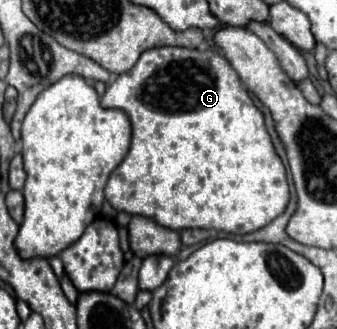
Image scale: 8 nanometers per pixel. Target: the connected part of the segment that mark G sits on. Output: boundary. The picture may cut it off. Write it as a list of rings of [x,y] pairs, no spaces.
[[[162,46],[162,48],[146,50],[138,58],[138,62],[132,66],[132,70],[124,72],[124,74],[118,74],[116,80],[112,84],[108,84],[108,88],[106,88],[100,104],[104,108],[120,108],[132,120],[132,146],[130,146],[130,152],[126,154],[126,158],[122,160],[122,164],[110,174],[108,184],[106,184],[106,190],[104,190],[106,200],[116,210],[124,210],[128,214],[148,216],[148,218],[156,220],[158,224],[162,224],[166,228],[172,228],[172,230],[214,228],[214,230],[224,230],[224,232],[232,232],[232,234],[254,232],[254,230],[262,228],[264,224],[270,224],[274,218],[278,218],[286,210],[288,200],[290,200],[286,168],[284,168],[280,156],[274,150],[274,144],[272,144],[270,134],[268,134],[266,124],[264,124],[264,114],[254,106],[250,94],[242,86],[238,74],[228,64],[228,60],[224,56],[220,56],[220,54],[216,54],[214,50],[200,52],[196,48],[178,48],[178,46]]]

